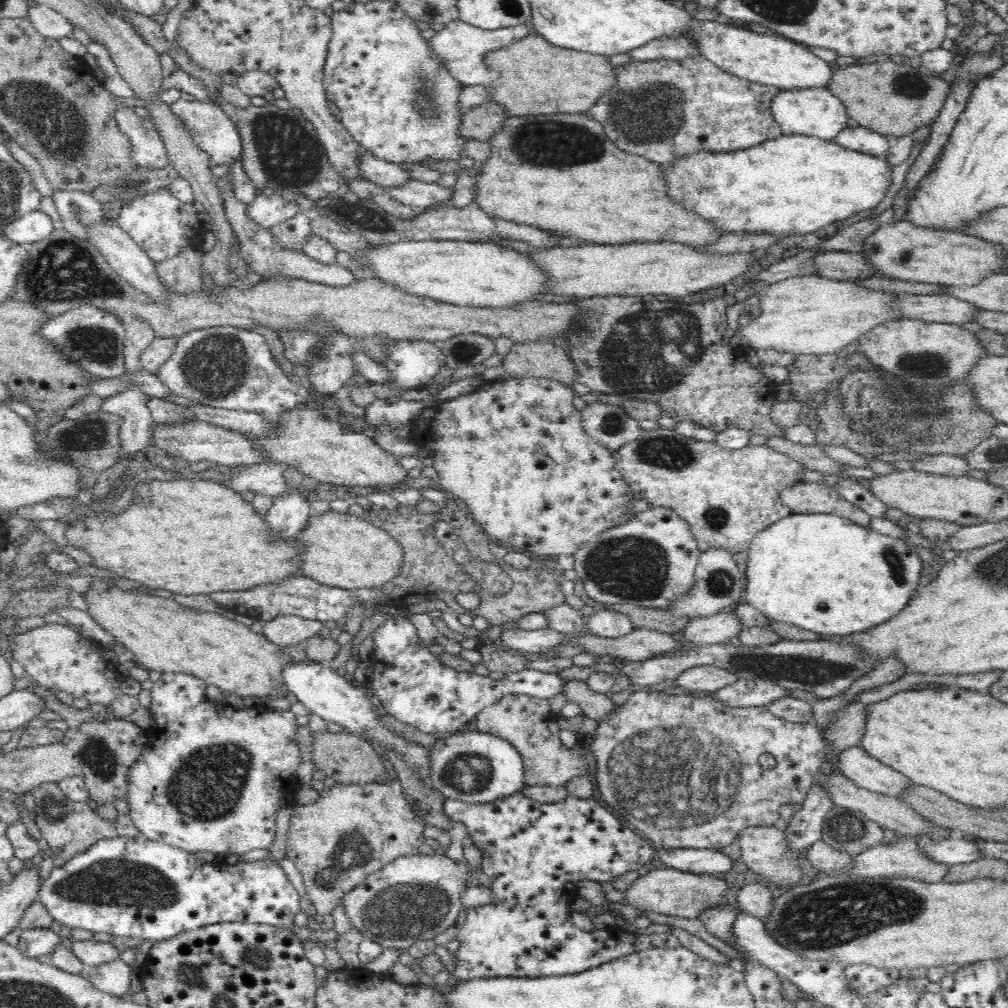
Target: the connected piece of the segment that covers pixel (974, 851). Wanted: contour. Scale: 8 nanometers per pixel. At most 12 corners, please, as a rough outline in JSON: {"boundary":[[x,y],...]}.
{"boundary":[[952,836],[924,841],[938,862],[970,864],[984,857],[974,838]]}

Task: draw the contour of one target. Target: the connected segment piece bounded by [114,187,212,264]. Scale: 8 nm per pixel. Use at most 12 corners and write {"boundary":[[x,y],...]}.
{"boundary":[[168,187],[123,200],[114,222],[156,264],[199,247],[194,204]]}

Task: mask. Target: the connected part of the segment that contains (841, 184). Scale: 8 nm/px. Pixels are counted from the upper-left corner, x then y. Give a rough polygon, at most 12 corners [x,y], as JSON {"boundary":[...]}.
{"boundary":[[783,135],[666,166],[726,233],[816,233],[884,202],[887,158]]}

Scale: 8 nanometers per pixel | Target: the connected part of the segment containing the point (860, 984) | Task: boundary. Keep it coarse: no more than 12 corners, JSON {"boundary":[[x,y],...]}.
{"boundary":[[847,966],[851,986],[874,994],[900,979],[892,967]]}

